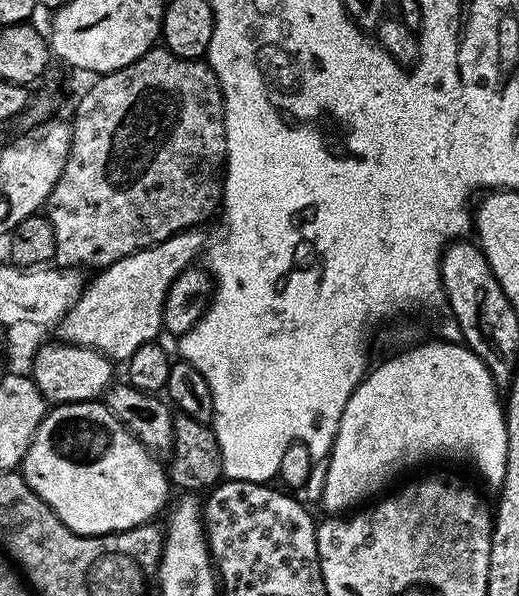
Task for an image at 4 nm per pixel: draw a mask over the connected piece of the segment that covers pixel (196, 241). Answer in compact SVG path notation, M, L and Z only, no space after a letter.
M199 227L189 228L186 232L179 232L170 238L156 244L153 248L143 248L141 252L130 254L107 268L97 271L96 276L85 287L83 294L74 302L74 306L65 314L58 325L59 339L69 344L86 346L95 352L100 352L113 362L126 362L138 350L138 346L153 343L156 336L162 332L164 297L167 295L171 283L178 278L180 272L186 270L193 263L196 255L203 253L206 248L204 236Z

